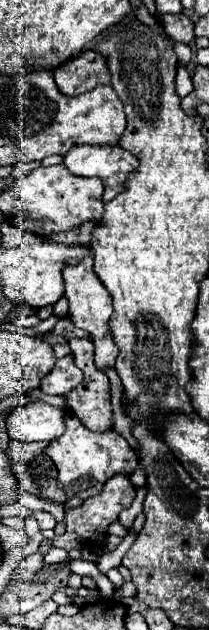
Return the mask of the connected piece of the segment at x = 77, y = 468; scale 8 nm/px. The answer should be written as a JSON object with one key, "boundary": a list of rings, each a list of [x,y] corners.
{"boundary":[[[66,410],[64,414],[64,424],[66,424],[64,434],[56,438],[56,442],[50,442],[50,446],[46,448],[46,454],[54,460],[58,468],[58,482],[62,490],[66,490],[68,498],[74,498],[74,496],[82,500],[92,498],[100,494],[100,490],[112,476],[116,474],[132,476],[134,470],[138,468],[138,456],[122,434],[114,430],[92,432],[84,428],[82,422],[74,414],[70,414],[70,410]]]}

